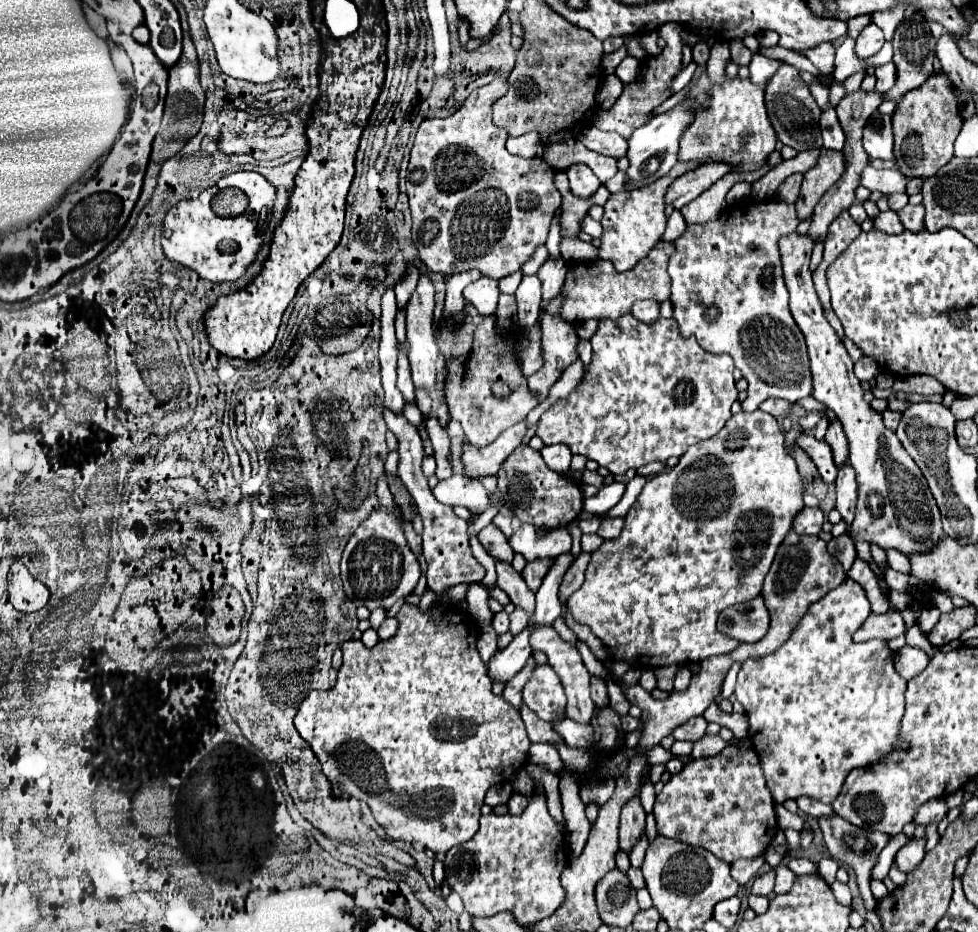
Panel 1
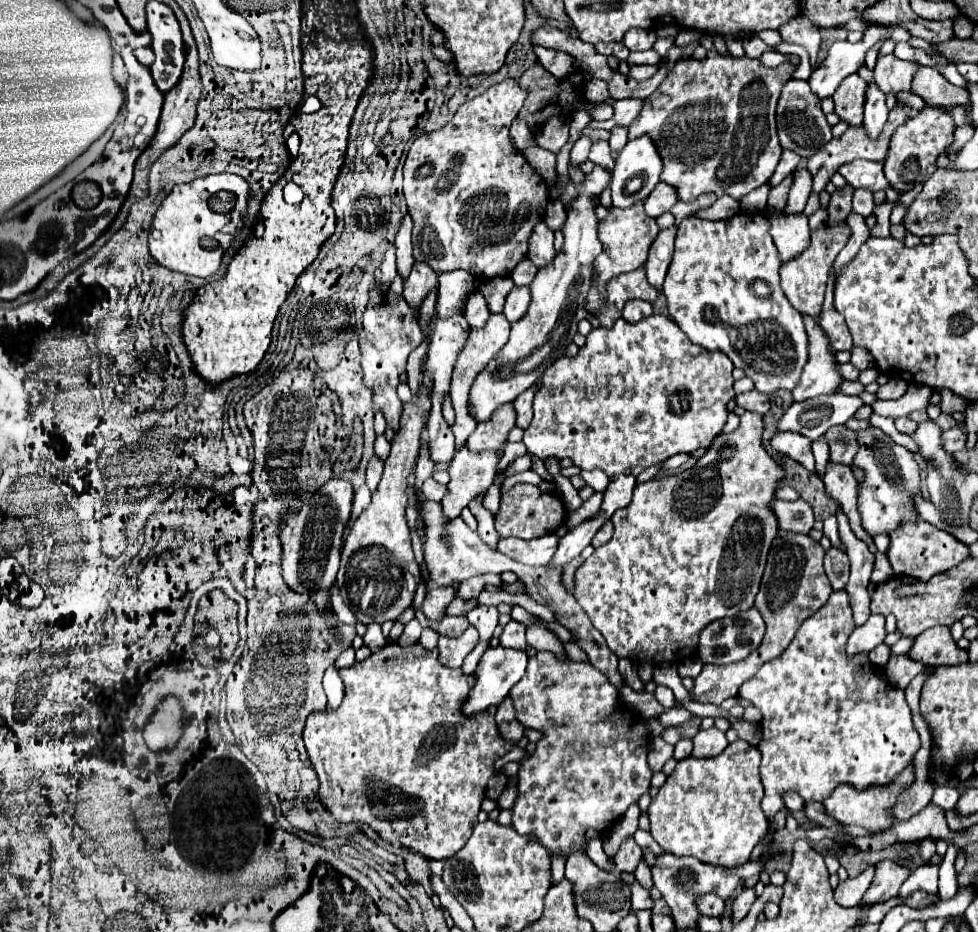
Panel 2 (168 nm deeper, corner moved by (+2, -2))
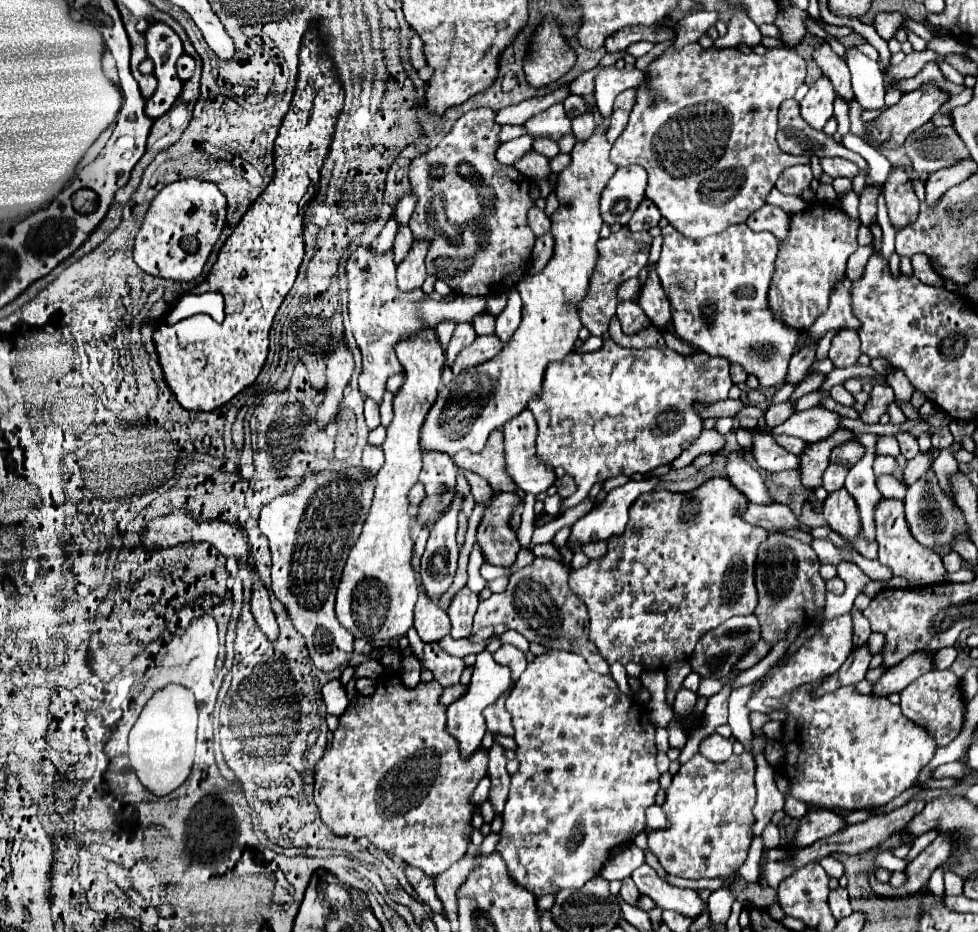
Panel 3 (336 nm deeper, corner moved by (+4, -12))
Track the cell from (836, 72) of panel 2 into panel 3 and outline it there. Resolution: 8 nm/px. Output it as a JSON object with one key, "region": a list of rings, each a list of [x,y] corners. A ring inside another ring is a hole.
{"region":[[[820,77],[810,87],[806,97],[800,101],[800,115],[812,129],[820,131],[828,123],[828,119],[834,115],[832,103],[834,103],[832,83],[830,83],[830,79]]]}

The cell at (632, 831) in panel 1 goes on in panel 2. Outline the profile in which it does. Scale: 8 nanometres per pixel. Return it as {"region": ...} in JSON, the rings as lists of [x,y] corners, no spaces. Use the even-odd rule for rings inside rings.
{"region":[[[628,837],[628,839],[622,841],[618,853],[614,855],[614,865],[616,865],[618,871],[634,873],[640,857],[642,857],[642,847],[638,847],[634,837]]]}

